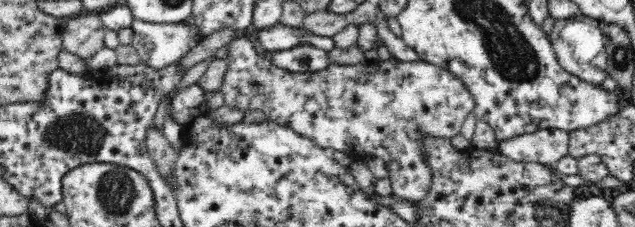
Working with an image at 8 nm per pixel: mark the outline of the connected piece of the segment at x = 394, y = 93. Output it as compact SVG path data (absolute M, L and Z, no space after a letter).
M245 36L231 42L231 56L227 58L219 91L223 94L223 106L243 110L243 113L259 110L267 121L291 128L323 149L337 149L345 153L355 149L355 153L369 153L369 147L373 147L373 155L386 162L392 193L407 202L419 202L431 187L431 170L427 170L417 139L421 135L449 138L459 134L465 118L476 106L475 98L463 80L434 63L423 60L403 62L391 57L384 62L335 63L321 71L293 73L273 65L269 59L261 58Z

